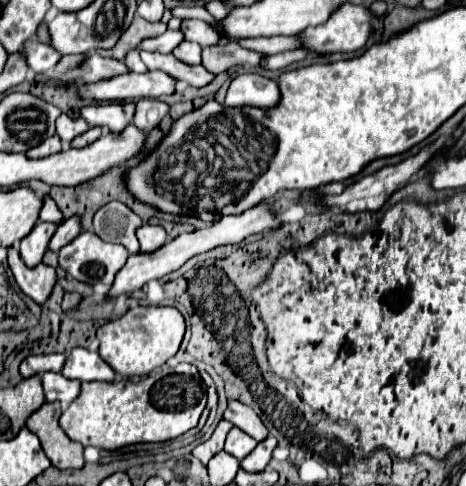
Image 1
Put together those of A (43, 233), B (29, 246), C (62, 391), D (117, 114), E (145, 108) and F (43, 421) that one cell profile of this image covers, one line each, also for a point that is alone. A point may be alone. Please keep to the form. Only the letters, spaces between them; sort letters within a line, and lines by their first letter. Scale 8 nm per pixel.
A B
C
D
E
F

